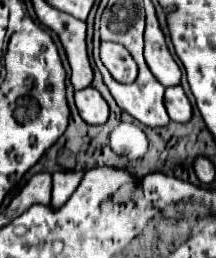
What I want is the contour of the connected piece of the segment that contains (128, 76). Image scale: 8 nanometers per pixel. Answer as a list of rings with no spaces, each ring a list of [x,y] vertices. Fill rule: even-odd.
[[[101,42],[101,60],[117,82],[131,84],[135,80],[137,64],[123,46],[115,42]]]

